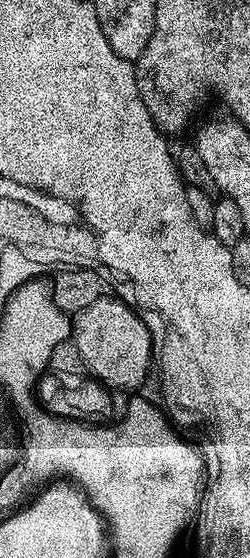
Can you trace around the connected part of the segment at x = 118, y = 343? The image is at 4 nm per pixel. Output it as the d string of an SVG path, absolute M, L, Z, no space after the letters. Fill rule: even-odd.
M103 300L103 304L91 304L91 308L79 316L79 349L84 369L100 382L139 384L139 376L143 376L143 368L147 368L147 332L143 332L143 324L139 324L123 304L107 304L107 300Z

